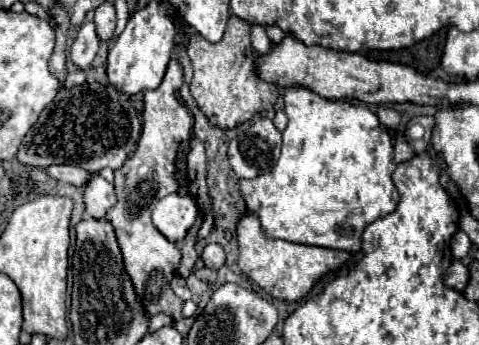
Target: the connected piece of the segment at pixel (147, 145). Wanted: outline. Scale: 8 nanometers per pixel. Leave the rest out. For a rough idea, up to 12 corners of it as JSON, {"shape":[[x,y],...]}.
{"shape":[[170,61],[144,91],[142,137],[114,171],[108,211],[146,313],[182,319],[180,249],[152,225],[178,191],[176,153],[194,117]]}

